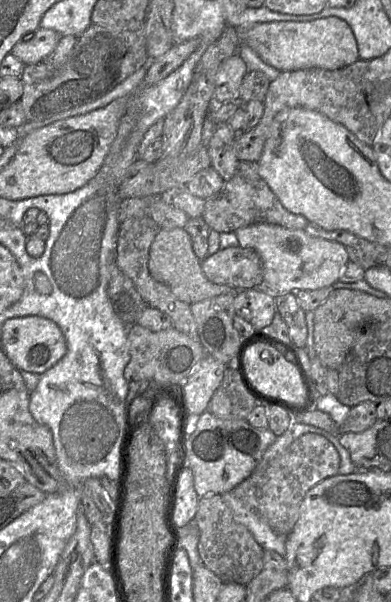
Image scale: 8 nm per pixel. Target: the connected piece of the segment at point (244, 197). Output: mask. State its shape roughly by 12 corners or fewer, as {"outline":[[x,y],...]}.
{"outline":[[240,161],[205,200],[201,218],[219,232],[268,223],[305,229],[259,174]]}

